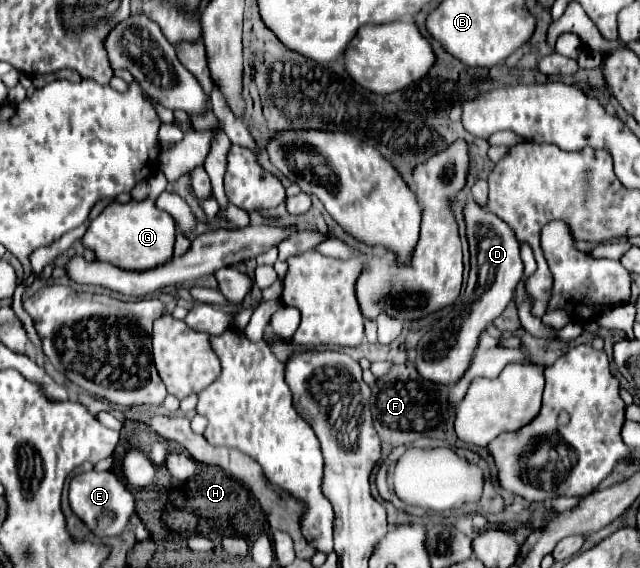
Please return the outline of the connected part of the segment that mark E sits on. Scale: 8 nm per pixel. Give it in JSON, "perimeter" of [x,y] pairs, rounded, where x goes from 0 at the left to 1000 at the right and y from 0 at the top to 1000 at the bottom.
{"perimeter":[[[138,829],[119,836],[109,847],[106,879],[116,907],[122,907],[122,914],[156,949],[194,938],[203,924],[203,914],[213,907],[206,868],[197,861],[197,854],[191,854],[191,843],[175,829]]]}

